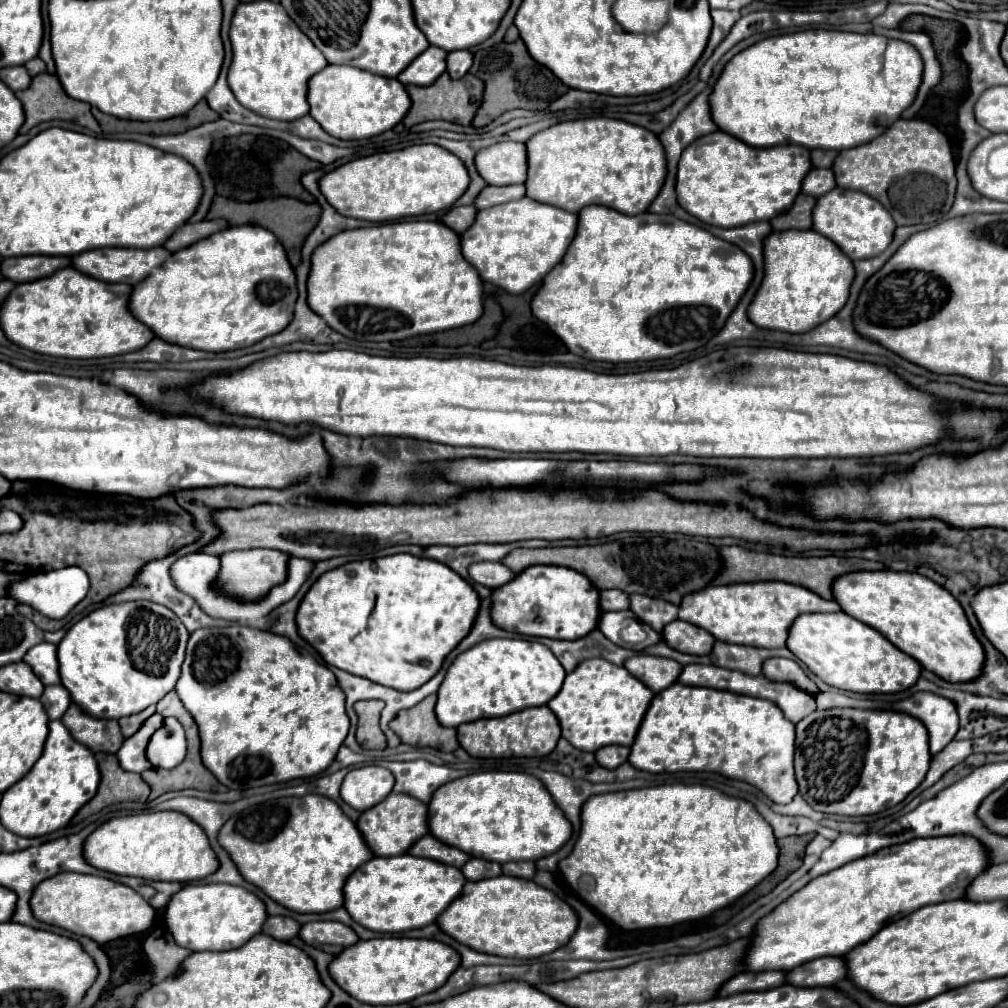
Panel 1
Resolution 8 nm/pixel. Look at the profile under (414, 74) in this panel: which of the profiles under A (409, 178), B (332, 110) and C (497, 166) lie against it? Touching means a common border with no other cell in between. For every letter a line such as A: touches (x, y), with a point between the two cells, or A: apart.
A: apart
B: touches (399, 81)
C: apart

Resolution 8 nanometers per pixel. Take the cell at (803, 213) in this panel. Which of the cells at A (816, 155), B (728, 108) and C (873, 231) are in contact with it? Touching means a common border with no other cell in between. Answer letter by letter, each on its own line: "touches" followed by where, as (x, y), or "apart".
A: apart
B: apart
C: touches (811, 212)

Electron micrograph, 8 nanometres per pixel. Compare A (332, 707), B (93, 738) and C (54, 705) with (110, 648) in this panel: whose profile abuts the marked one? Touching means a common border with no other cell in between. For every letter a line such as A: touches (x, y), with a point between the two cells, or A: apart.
A: touches (182, 662)
B: touches (90, 714)
C: touches (67, 691)

